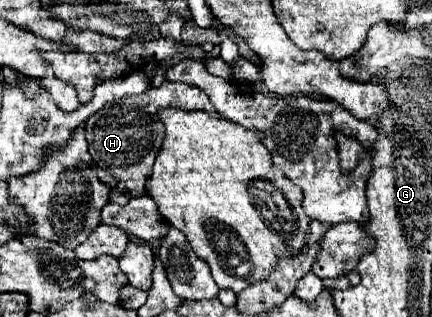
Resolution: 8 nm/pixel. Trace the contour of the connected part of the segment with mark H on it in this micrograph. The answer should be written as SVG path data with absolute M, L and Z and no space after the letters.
M163 81L159 89L149 87L141 95L125 97L117 103L107 103L101 111L87 119L85 135L93 161L103 169L113 171L113 175L119 179L119 187L129 181L129 195L111 195L111 203L125 205L133 197L147 193L147 179L153 173L155 157L165 139L165 127L159 121L157 113L165 107L177 107L183 111L205 111L211 117L219 117L215 107L209 103L209 99L205 99L205 95L201 95L201 91L197 91L197 87L185 87L185 83Z

